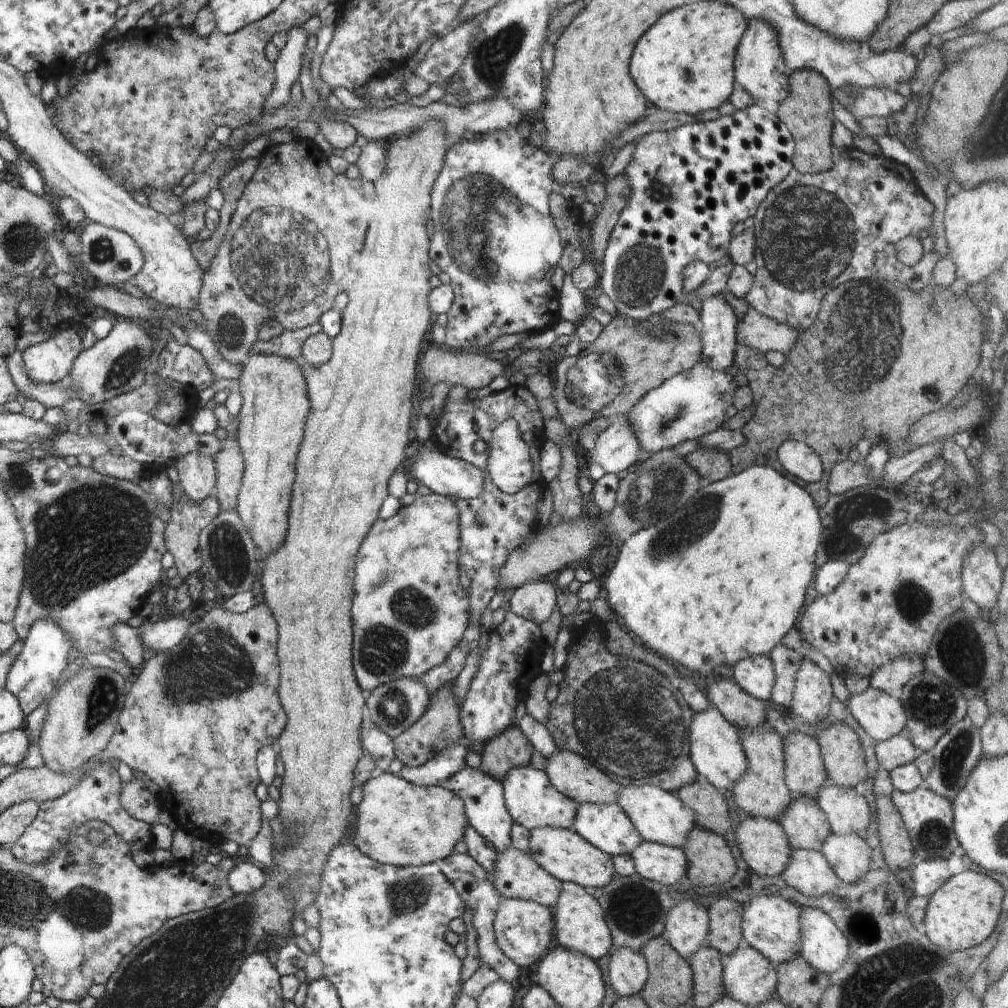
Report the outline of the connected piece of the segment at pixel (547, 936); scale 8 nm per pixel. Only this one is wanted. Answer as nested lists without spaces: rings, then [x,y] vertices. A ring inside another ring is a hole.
[[[503,898],[496,910],[494,932],[500,950],[519,967],[528,967],[549,951],[554,929],[553,911],[534,901]]]

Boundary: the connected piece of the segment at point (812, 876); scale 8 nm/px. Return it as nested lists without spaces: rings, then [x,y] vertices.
[[[793,850],[788,868],[781,874],[786,884],[811,897],[834,894],[843,884],[820,851]]]

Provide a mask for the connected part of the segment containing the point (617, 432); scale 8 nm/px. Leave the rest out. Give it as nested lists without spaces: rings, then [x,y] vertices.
[[[628,416],[612,420],[610,426],[598,435],[591,455],[591,462],[597,462],[607,473],[617,476],[623,475],[644,458]]]

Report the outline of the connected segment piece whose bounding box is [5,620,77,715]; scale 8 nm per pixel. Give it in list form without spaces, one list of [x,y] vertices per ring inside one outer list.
[[[39,620],[31,627],[30,634],[23,641],[22,650],[7,674],[5,688],[18,699],[23,713],[27,715],[52,695],[68,664],[68,650],[77,647],[75,638],[66,629],[60,628],[56,620]]]

